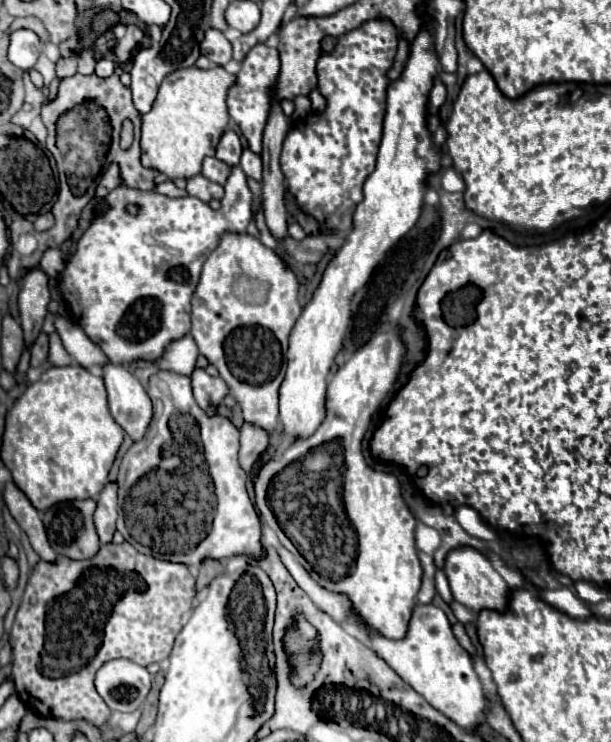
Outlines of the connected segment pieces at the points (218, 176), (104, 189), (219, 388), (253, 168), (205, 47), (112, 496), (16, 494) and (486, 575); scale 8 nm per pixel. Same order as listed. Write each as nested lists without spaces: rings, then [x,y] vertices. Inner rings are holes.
[[[205,158],[203,160],[203,168],[201,168],[201,174],[217,184],[225,184],[229,174],[231,174],[231,166],[217,160],[217,158]]]
[[[111,164],[103,174],[101,180],[97,184],[97,196],[105,198],[105,194],[109,194],[111,190],[115,190],[117,186],[121,186],[121,174],[119,174],[119,166]]]
[[[195,368],[191,374],[191,388],[197,404],[209,414],[215,414],[215,408],[221,404],[221,400],[229,394],[227,384],[219,376],[209,376],[203,368]]]
[[[243,150],[243,156],[241,156],[241,168],[243,172],[253,178],[253,180],[261,180],[261,172],[263,172],[263,164],[261,164],[261,158],[257,154],[253,154],[251,150]]]
[[[207,30],[205,40],[201,42],[201,54],[207,56],[213,64],[225,66],[231,60],[231,44],[221,34],[221,30]]]
[[[107,482],[103,492],[99,494],[95,510],[95,528],[101,544],[111,542],[115,532],[115,520],[117,520],[117,484]]]
[[[7,482],[3,486],[3,500],[5,500],[5,506],[9,508],[11,516],[15,518],[15,522],[29,536],[29,542],[31,542],[33,550],[39,554],[39,558],[43,562],[57,562],[57,554],[49,546],[39,512],[33,508],[33,504],[27,500],[27,496],[13,482]]]
[[[471,546],[453,548],[445,558],[443,570],[445,570],[445,576],[449,580],[449,588],[451,588],[455,602],[459,602],[475,612],[479,612],[483,608],[505,610],[507,600],[509,600],[509,586],[505,584],[505,580],[495,572],[491,562],[479,550],[475,550]]]

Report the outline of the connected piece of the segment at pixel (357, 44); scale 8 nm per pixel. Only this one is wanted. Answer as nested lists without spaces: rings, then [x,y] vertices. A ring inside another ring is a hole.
[[[385,18],[369,20],[365,26],[339,36],[335,48],[331,52],[321,50],[317,60],[317,88],[326,99],[325,110],[313,112],[303,126],[291,128],[283,140],[279,162],[289,192],[305,214],[311,212],[321,222],[319,226],[325,232],[349,232],[349,226],[353,226],[353,210],[361,202],[361,186],[373,172],[381,142],[387,72],[395,54],[397,30]]]

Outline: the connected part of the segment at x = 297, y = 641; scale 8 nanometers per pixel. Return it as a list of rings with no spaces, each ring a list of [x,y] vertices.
[[[301,618],[301,622],[293,626],[293,630],[285,630],[283,648],[287,652],[289,666],[293,668],[291,672],[293,686],[307,686],[313,680],[313,674],[317,674],[317,666],[321,666],[321,650],[315,650],[315,646],[317,646],[317,630],[313,630],[313,626],[305,622],[305,618]]]

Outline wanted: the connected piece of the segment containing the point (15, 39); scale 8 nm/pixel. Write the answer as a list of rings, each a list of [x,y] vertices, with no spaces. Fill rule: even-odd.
[[[15,30],[9,36],[9,60],[21,70],[35,66],[41,48],[41,40],[33,30]]]

